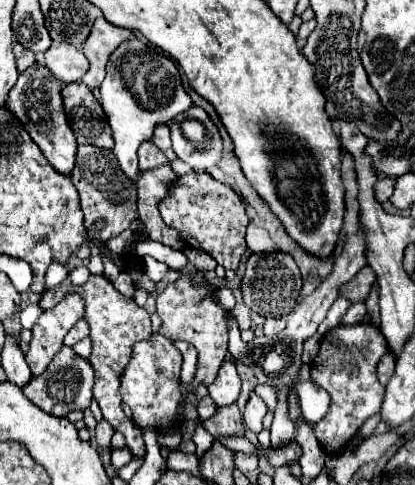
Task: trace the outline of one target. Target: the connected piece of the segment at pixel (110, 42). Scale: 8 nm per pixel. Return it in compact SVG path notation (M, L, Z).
M96 18L86 42L80 48L90 62L90 68L82 76L82 82L90 88L98 88L100 82L104 80L104 68L108 64L110 54L116 50L120 42L130 40L132 36L134 36L134 30L112 26L104 18Z

